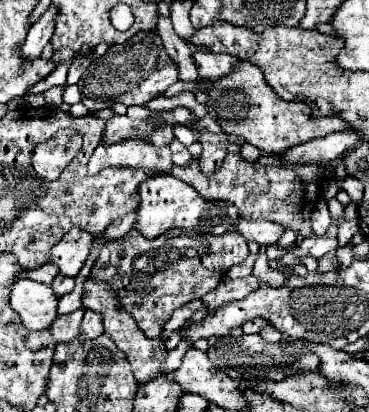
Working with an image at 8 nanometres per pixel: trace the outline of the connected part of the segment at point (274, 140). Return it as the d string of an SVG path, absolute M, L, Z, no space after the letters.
M239 62L239 66L231 70L231 74L215 80L209 92L209 102L205 106L225 134L239 134L249 144L267 154L281 154L313 138L323 138L327 134L351 128L339 118L311 118L309 106L303 102L281 100L265 82L263 72L249 62Z

